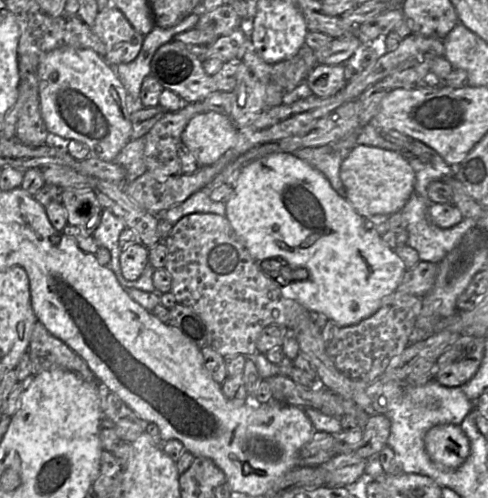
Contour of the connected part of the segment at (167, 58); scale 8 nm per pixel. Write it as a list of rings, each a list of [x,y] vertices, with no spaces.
[[[172,40],[168,43],[163,44],[156,50],[150,64],[150,74],[154,76],[165,89],[171,90],[172,92],[176,93],[188,103],[201,102],[211,92],[216,91],[215,83],[212,79],[212,76],[208,75],[203,69],[201,58],[195,56],[187,50],[187,47],[192,46],[193,45],[185,45],[180,41]]]

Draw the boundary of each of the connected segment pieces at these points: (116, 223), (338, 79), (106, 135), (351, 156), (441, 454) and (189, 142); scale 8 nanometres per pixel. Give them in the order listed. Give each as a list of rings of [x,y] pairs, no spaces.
[[[103,209],[100,224],[92,236],[99,247],[105,247],[110,251],[111,259],[107,267],[124,281],[130,282],[123,277],[119,260],[122,252],[119,247],[119,236],[125,228],[125,222],[121,218],[115,216],[109,209]]]
[[[317,64],[308,73],[305,83],[315,96],[327,98],[342,90],[355,72],[345,64]]]
[[[63,47],[55,49],[45,54],[41,60],[38,68],[39,79],[39,99],[40,99],[40,113],[45,126],[50,134],[52,134],[52,141],[60,141],[62,146],[66,147],[66,144],[70,140],[77,140],[85,144],[90,151],[89,157],[96,157],[106,162],[113,162],[121,150],[131,141],[132,123],[130,120],[131,113],[127,107],[127,91],[117,76],[115,68],[109,65],[104,57],[98,55],[96,52],[90,49],[77,49],[73,47]]]
[[[356,145],[342,161],[340,178],[347,200],[358,214],[368,218],[376,214],[401,212],[413,192],[415,171],[399,152]]]
[[[457,424],[433,426],[425,434],[424,443],[431,460],[444,469],[456,470],[470,454],[470,441]]]
[[[206,111],[195,115],[181,135],[181,141],[202,166],[217,162],[238,140],[238,128],[226,114]]]

